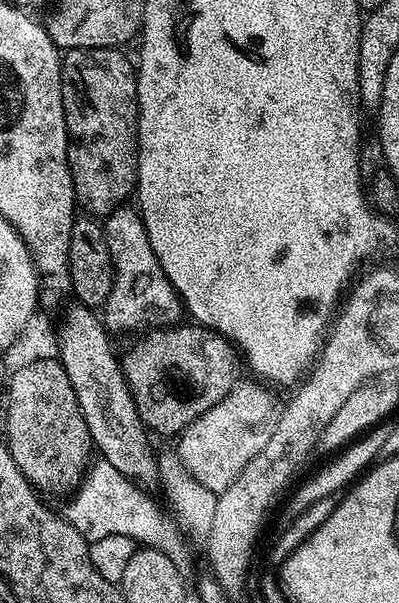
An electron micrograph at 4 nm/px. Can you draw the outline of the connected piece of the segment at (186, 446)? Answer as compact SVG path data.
M237 381L225 398L218 400L214 408L198 416L178 435L177 442L180 443L174 447L174 453L186 472L216 495L234 484L246 464L250 464L250 460L254 460L254 456L266 448L270 436L274 436L274 428L278 428L281 399L276 399L267 385L251 381Z

